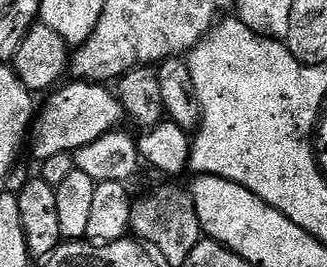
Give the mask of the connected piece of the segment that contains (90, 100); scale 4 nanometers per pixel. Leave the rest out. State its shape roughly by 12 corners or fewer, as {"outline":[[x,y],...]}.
{"outline":[[65,82],[40,105],[31,148],[42,162],[120,125],[101,82]]}

